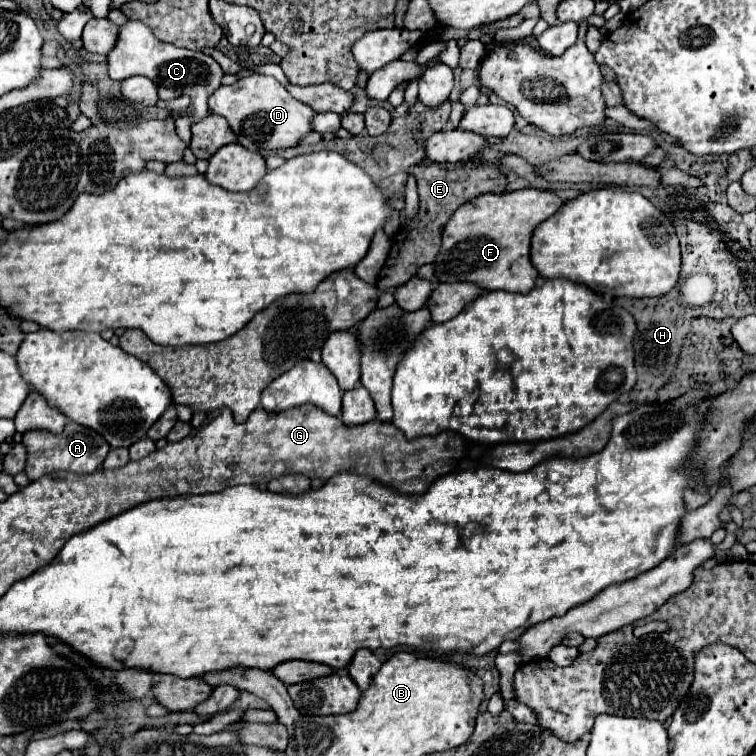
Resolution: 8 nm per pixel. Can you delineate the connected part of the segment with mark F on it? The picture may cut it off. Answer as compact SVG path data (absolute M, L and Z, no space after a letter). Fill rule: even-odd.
M519 189L507 193L487 193L467 205L461 205L447 221L443 229L443 243L439 257L435 257L433 269L439 283L457 283L467 281L479 285L483 291L511 291L511 293L529 293L537 283L537 269L531 265L529 247L531 247L531 233L533 229L543 223L547 217L557 213L565 201L559 199L555 193L541 191L541 189Z

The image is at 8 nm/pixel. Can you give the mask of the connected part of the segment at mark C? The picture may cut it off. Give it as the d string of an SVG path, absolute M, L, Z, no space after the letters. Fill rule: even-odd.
M127 21L119 27L119 37L115 49L107 55L107 65L109 65L109 77L117 81L123 81L133 75L149 77L159 87L159 97L163 101L177 99L179 95L189 95L195 105L189 117L193 117L195 121L201 121L203 117L209 115L207 99L221 85L223 77L223 71L213 57L201 51L179 49L171 43L163 43L141 21Z

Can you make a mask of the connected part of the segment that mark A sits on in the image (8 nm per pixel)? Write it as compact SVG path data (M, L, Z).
M69 421L61 435L53 435L47 431L29 431L23 435L23 445L27 449L27 465L23 473L29 477L29 481L37 481L39 477L53 471L73 471L77 475L95 473L111 451L109 443L97 431L77 425L75 421Z

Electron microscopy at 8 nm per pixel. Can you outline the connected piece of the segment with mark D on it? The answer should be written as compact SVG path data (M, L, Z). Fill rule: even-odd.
M261 73L239 79L233 85L221 85L209 101L213 115L221 115L229 121L237 135L237 141L247 149L287 149L299 143L299 139L311 131L311 119L315 111L297 99L275 79Z

